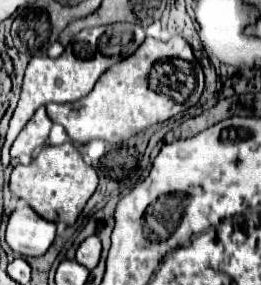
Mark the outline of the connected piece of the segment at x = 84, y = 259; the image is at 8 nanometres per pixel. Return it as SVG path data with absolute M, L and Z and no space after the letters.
M92 235L92 237L84 239L82 245L78 247L76 261L82 263L86 269L94 269L98 265L98 261L100 261L100 251L102 251L100 239L96 235Z

